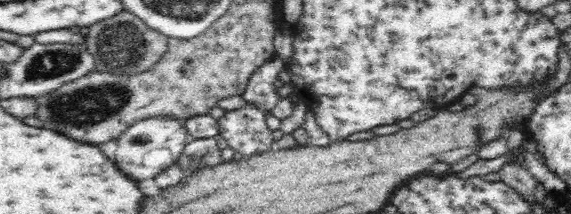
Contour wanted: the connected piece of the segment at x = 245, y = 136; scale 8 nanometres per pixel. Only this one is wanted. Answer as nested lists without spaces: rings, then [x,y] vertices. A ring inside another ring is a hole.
[[[246,104],[239,110],[230,110],[224,112],[221,118],[217,120],[219,136],[224,138],[227,146],[233,148],[235,152],[240,152],[246,157],[253,157],[256,154],[262,154],[266,150],[271,150],[274,142],[272,131],[266,124],[267,114],[254,105]]]

